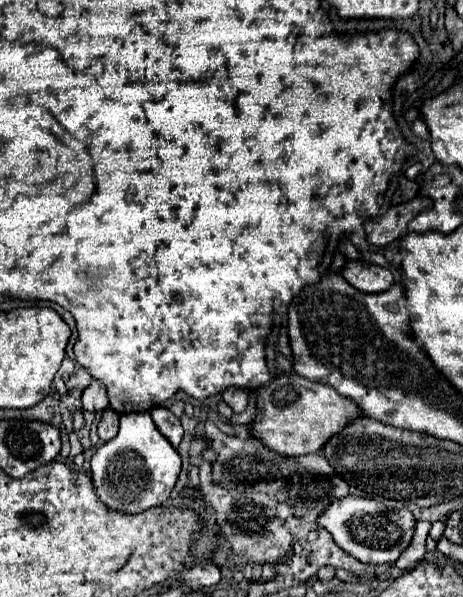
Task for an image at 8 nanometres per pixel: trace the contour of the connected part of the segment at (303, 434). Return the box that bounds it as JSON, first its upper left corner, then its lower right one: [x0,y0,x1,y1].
[252,376,362,456]

